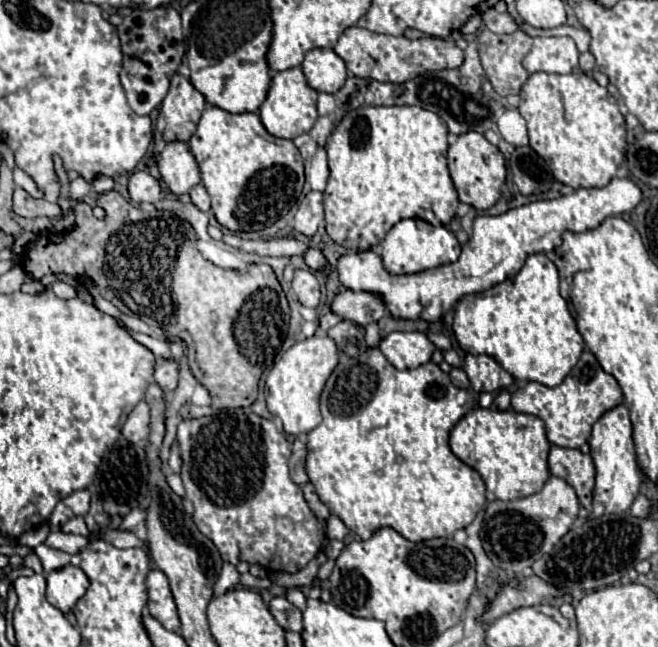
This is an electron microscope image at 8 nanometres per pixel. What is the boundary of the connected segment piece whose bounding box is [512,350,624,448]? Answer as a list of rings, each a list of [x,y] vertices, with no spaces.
[[[588,350],[582,352],[576,368],[564,378],[560,386],[548,388],[538,382],[528,382],[524,388],[518,388],[512,394],[512,410],[542,418],[546,424],[548,440],[562,448],[580,448],[582,444],[586,444],[594,422],[608,410],[620,406],[622,402],[624,394],[618,382],[602,370],[594,354],[590,354]]]

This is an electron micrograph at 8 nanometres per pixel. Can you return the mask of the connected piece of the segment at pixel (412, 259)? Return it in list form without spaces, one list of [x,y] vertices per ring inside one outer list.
[[[420,218],[400,220],[396,226],[392,226],[392,230],[386,234],[382,242],[382,262],[390,274],[422,272],[428,268],[456,262],[458,256],[460,256],[460,244],[454,232],[444,226],[432,226]]]

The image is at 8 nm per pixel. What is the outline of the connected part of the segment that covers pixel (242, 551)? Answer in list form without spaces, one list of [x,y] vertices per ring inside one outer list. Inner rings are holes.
[[[240,408],[206,418],[184,420],[178,426],[178,446],[182,456],[182,482],[186,496],[194,504],[194,522],[198,530],[216,544],[222,560],[234,566],[244,560],[248,564],[260,564],[266,570],[298,572],[316,556],[324,530],[308,508],[302,488],[288,476],[292,446],[272,420],[246,414]]]

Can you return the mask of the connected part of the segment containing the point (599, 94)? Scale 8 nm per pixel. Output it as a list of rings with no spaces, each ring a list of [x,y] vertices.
[[[528,72],[528,80],[520,90],[520,114],[528,124],[530,146],[550,164],[552,176],[568,184],[572,188],[602,188],[614,176],[624,158],[626,148],[626,122],[618,110],[616,98],[602,86],[594,82],[594,78],[584,72],[572,74],[552,74],[552,72]]]

